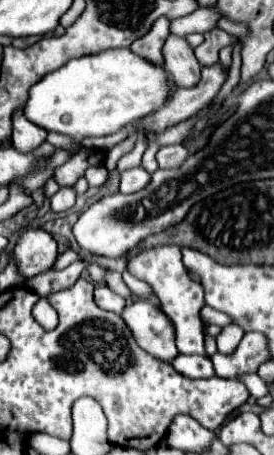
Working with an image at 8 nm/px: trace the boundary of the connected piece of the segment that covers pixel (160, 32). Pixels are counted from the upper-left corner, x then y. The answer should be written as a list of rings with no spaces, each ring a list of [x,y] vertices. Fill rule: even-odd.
[[[161,16],[143,38],[139,38],[131,44],[131,50],[139,52],[139,56],[147,56],[147,60],[163,62],[163,56],[159,56],[159,48],[163,48],[163,40],[167,40],[169,24],[171,24],[169,18]]]

